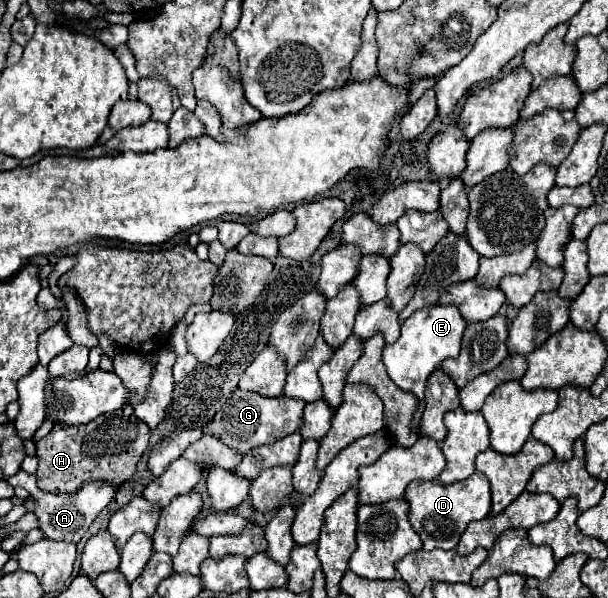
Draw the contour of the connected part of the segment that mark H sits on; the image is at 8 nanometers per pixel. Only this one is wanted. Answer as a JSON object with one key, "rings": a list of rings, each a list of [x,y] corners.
{"rings":[[[124,405],[114,415],[100,415],[90,423],[66,425],[56,423],[52,433],[36,443],[38,453],[38,487],[48,493],[72,493],[80,489],[84,479],[112,479],[120,485],[134,475],[136,463],[148,447],[150,427],[134,415],[130,405]]]}

